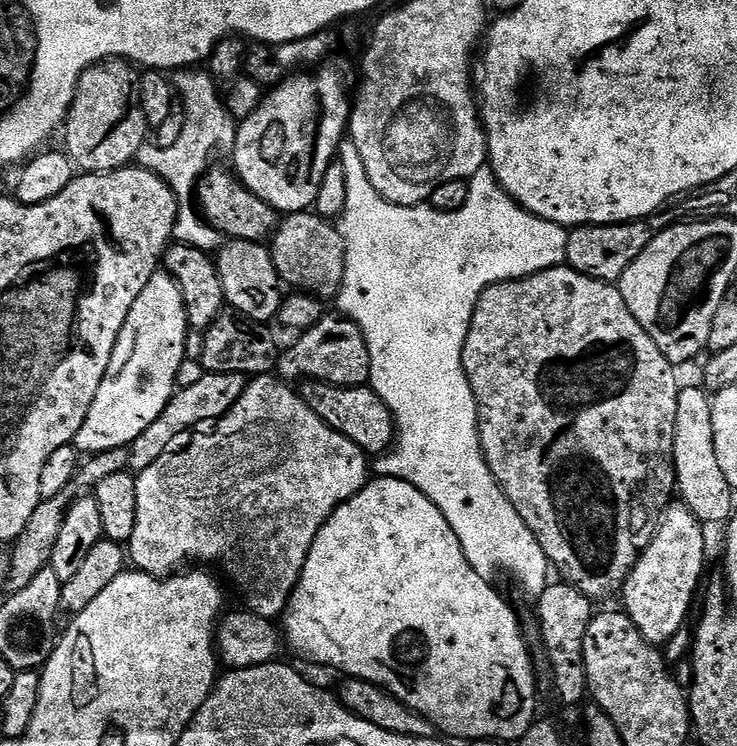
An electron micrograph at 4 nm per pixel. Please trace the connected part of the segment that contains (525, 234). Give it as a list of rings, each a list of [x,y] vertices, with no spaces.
[[[348,138],[341,143],[338,163],[346,170],[346,206],[338,217],[338,227],[346,246],[346,274],[340,287],[339,311],[362,330],[370,350],[370,387],[392,411],[396,434],[391,449],[374,464],[377,477],[393,476],[410,482],[450,522],[450,530],[458,534],[462,550],[486,578],[499,572],[513,576],[531,598],[539,598],[550,583],[550,565],[542,546],[522,522],[518,510],[504,496],[484,461],[474,390],[466,378],[462,362],[466,334],[478,298],[492,284],[519,280],[544,269],[561,267],[565,262],[569,231],[563,225],[533,216],[508,197],[496,181],[491,167],[479,168],[468,181],[466,203],[462,210],[439,212],[424,204],[395,204],[378,194],[362,166],[362,154]]]

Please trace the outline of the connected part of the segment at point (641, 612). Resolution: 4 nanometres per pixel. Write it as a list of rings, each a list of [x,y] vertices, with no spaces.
[[[682,502],[669,503],[656,526],[656,533],[638,558],[623,586],[623,611],[638,626],[642,638],[657,646],[667,645],[680,628],[685,627],[692,599],[704,576],[705,525]]]

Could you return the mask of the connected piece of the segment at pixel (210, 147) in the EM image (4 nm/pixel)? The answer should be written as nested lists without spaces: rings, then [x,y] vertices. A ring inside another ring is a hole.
[[[192,70],[187,73],[188,76],[188,112],[184,116],[184,129],[179,147],[192,148],[189,152],[180,152],[181,150],[161,151],[155,143],[145,143],[144,147],[138,153],[138,164],[142,168],[151,168],[159,170],[164,179],[172,185],[172,191],[177,197],[191,197],[194,192],[193,185],[199,181],[200,177],[208,171],[212,155],[224,147],[224,150],[231,149],[236,143],[237,121],[229,114],[225,101],[222,99],[222,92],[218,87],[217,81],[213,79],[207,71]]]

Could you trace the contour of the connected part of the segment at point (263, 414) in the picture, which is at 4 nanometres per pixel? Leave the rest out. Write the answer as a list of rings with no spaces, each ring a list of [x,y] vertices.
[[[272,374],[249,379],[242,398],[238,398],[238,402],[234,402],[234,406],[225,416],[221,416],[219,420],[215,421],[213,428],[216,429],[213,432],[208,432],[205,436],[190,441],[185,448],[177,447],[175,450],[164,452],[162,458],[158,458],[158,462],[154,462],[154,466],[150,466],[146,471],[136,476],[138,522],[134,522],[134,534],[127,542],[126,552],[131,563],[133,560],[136,563],[133,565],[139,571],[146,573],[147,576],[167,578],[179,573],[185,566],[195,565],[192,564],[195,560],[200,563],[197,564],[200,566],[217,564],[240,587],[240,596],[244,599],[243,607],[247,611],[270,621],[283,617],[284,611],[288,609],[292,592],[298,586],[302,566],[306,566],[310,546],[314,546],[314,538],[318,538],[318,530],[322,530],[322,526],[330,518],[330,514],[334,514],[334,510],[338,506],[342,506],[347,500],[354,498],[354,494],[362,491],[370,479],[370,460],[366,453],[357,444],[350,442],[350,438],[338,434],[338,430],[326,426],[326,422],[322,422],[322,418],[318,418],[318,414],[314,414],[314,410],[310,406],[306,406],[299,391],[292,389],[291,392],[287,387],[291,388],[283,379]]]

